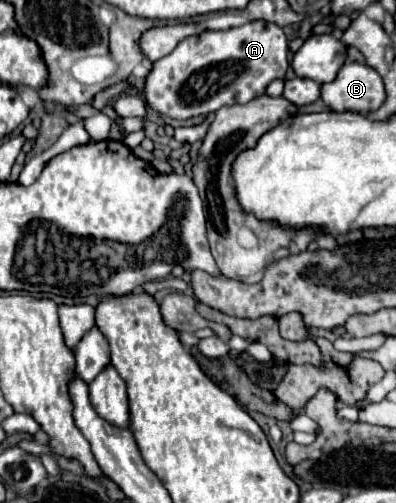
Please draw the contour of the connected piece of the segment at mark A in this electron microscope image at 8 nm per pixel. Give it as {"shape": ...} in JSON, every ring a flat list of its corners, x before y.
{"shape":[[253,20,225,32,189,36,181,40,171,54,153,62,143,84,145,102,151,110,175,120,211,114,231,104,247,104,265,94,269,82,285,78,289,68,287,52,283,30,265,20]]}

